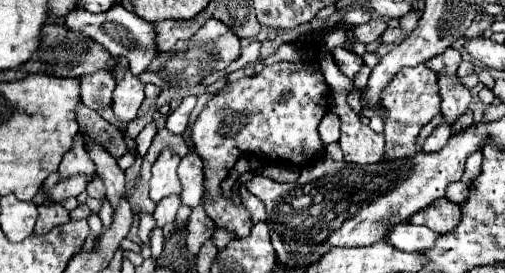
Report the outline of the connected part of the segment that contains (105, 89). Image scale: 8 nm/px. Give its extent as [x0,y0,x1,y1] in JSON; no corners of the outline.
[79,70,115,110]

